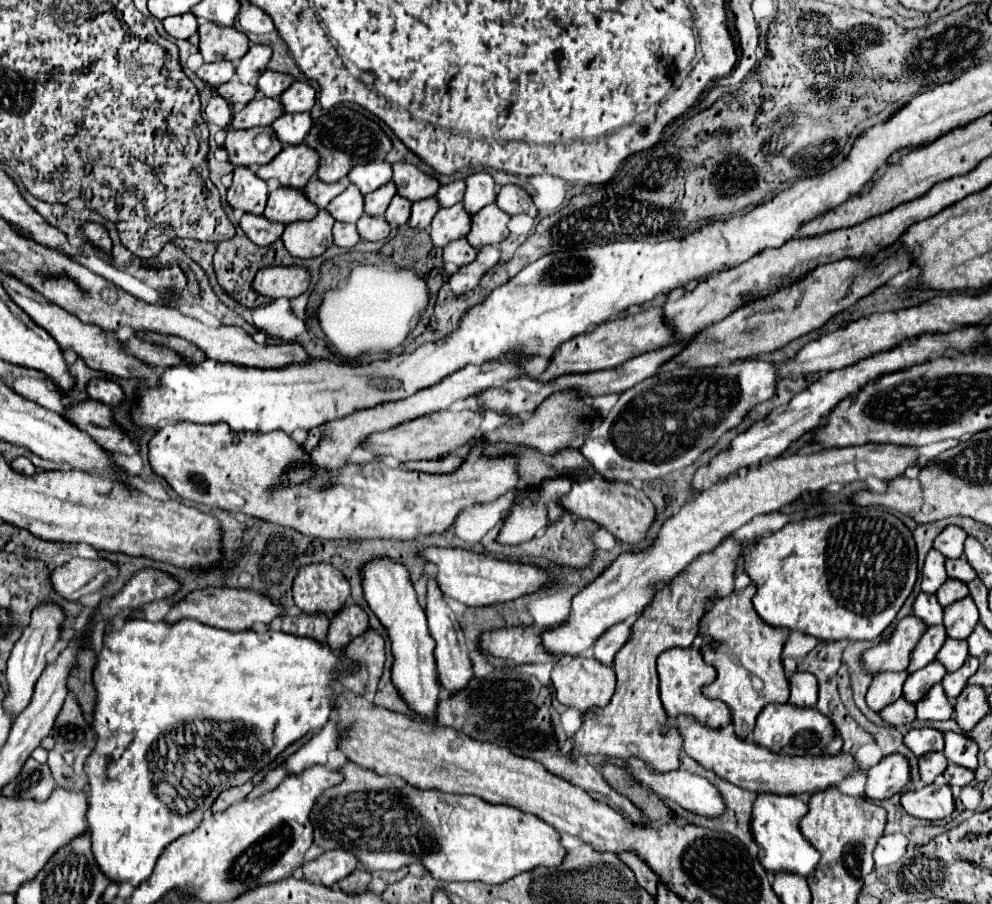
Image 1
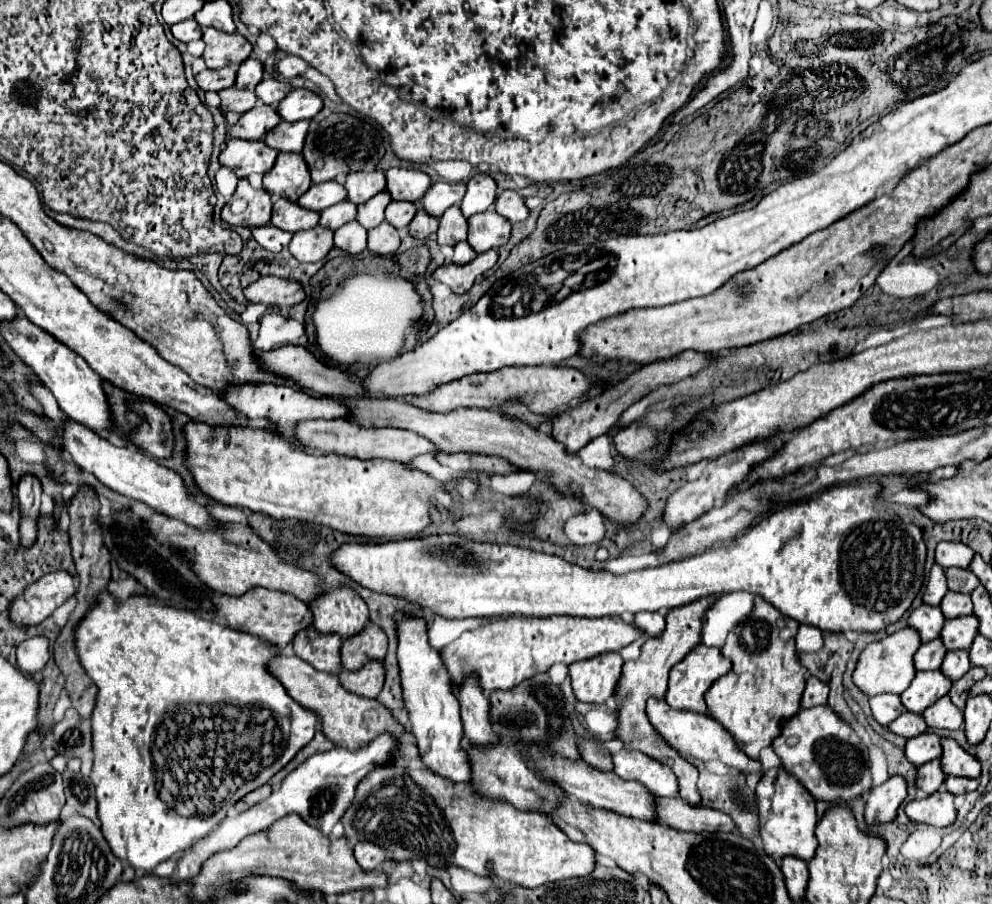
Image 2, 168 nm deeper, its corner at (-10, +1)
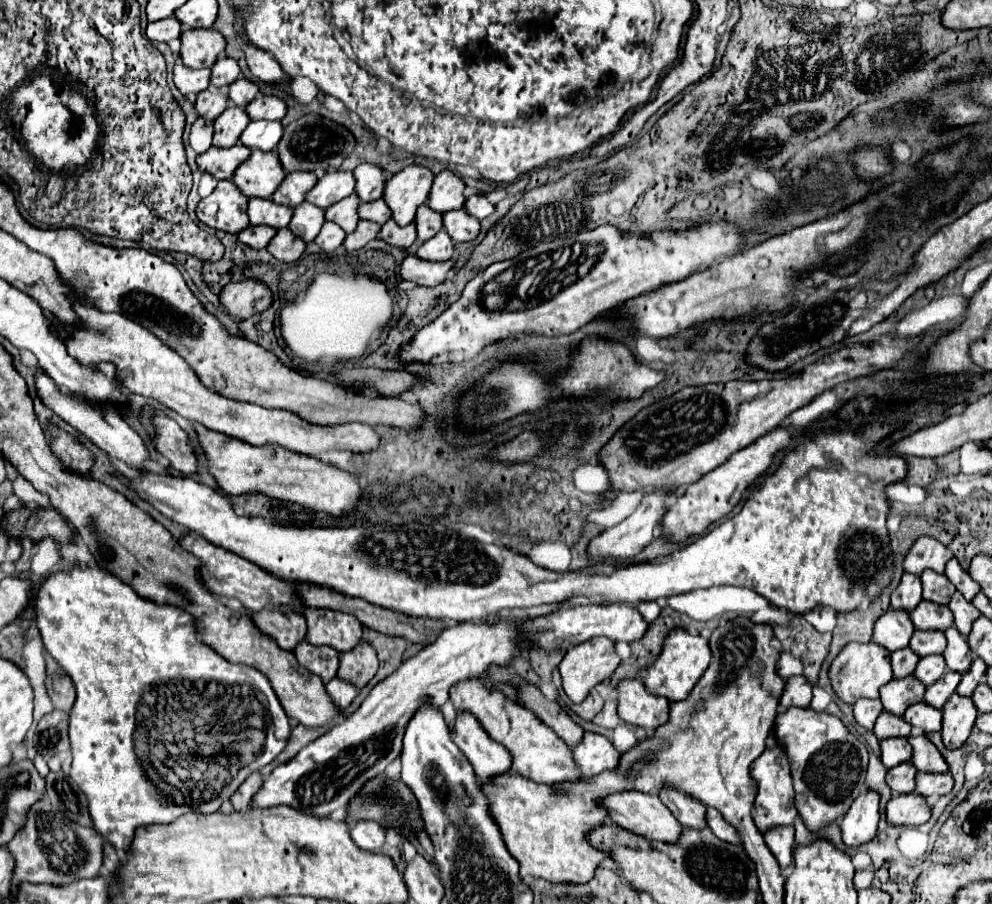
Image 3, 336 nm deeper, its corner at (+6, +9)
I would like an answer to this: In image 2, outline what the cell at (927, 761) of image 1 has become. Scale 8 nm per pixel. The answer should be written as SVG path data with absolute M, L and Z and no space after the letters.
M940 759L924 763L916 771L916 787L920 791L924 791L926 795L932 795L936 789L940 789L944 779L946 779L946 775L944 775L944 771L940 767Z

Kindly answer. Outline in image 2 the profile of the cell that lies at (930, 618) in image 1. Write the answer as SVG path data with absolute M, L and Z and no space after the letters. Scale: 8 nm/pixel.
M922 605L910 613L906 619L906 625L914 629L920 635L922 643L928 643L932 639L938 639L942 627L944 627L944 615L940 613L940 607L928 607Z

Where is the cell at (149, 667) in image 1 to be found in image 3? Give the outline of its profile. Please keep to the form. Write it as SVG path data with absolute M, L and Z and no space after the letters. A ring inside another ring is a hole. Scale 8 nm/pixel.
M78 567L70 575L64 575L64 573L48 575L48 579L38 589L34 607L36 607L36 615L38 615L36 617L38 629L42 633L46 651L70 675L70 679L76 687L76 703L70 711L70 745L72 745L72 757L74 757L70 777L76 781L76 785L80 785L80 789L88 797L88 809L90 809L90 817L92 817L96 833L102 835L112 847L130 851L134 833L140 825L168 823L190 811L204 813L204 815L218 811L220 803L224 799L228 799L250 773L268 765L286 747L288 737L290 737L290 719L284 713L274 689L270 687L270 681L252 667L240 667L240 665L226 661L210 645L202 643L198 637L196 619L190 613L186 613L184 609L180 609L176 605L160 605L156 601L148 601L148 599L136 595L136 591L132 587L128 587L124 581L116 579L116 575L112 575L108 571L78 569ZM190 791L218 791L218 793L214 793L214 797L206 797L206 799L200 797L202 801L196 797L196 801L194 801L190 797Z

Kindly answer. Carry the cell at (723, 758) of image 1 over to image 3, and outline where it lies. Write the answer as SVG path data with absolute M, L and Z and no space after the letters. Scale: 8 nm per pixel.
M624 679L618 683L618 715L632 725L642 729L658 729L668 723L670 701L664 697L654 697L646 691L644 683L638 679Z

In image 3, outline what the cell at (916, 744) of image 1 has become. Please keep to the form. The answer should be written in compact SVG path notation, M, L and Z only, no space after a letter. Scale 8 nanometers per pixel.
M892 737L892 739L884 739L880 741L882 747L882 763L886 765L886 769L908 761L912 757L912 745L908 743L906 737Z

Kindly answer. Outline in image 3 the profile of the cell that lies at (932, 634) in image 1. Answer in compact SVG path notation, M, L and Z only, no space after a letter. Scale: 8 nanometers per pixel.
M904 647L904 649L898 649L892 653L892 669L894 669L894 677L904 677L904 675L910 675L918 663L918 655L910 649L910 647Z

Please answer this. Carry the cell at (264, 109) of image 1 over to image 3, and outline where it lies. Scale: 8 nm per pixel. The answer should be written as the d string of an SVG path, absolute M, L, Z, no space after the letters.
M230 105L220 117L214 121L214 145L216 147L232 147L238 143L242 131L250 123L250 117L244 109Z

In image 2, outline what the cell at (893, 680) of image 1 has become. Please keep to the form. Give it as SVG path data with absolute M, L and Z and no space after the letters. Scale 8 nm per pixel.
M876 695L870 699L870 707L872 707L872 715L874 719L882 725L882 727L888 727L902 711L902 703L900 703L900 697L896 695Z

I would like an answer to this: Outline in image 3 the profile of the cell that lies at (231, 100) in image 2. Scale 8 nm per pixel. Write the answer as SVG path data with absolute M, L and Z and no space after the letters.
M206 89L206 91L198 93L196 111L200 113L200 117L216 119L226 107L228 107L228 93L226 91L210 91L210 89Z

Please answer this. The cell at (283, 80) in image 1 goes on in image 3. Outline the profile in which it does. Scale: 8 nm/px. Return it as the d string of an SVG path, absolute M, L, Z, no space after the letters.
M240 77L236 83L230 85L228 99L230 99L230 103L234 103L238 107L246 107L258 93L260 93L260 89L254 81L250 81L246 77Z

